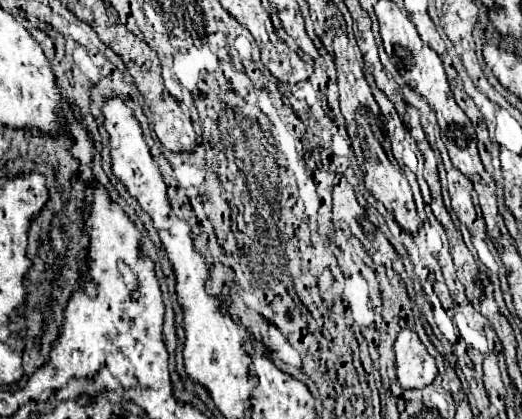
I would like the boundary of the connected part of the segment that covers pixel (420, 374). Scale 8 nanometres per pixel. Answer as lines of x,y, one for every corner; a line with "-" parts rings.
409,328
401,330
395,340
395,366
401,386
411,390
433,384
437,376
435,358
421,344
419,336

